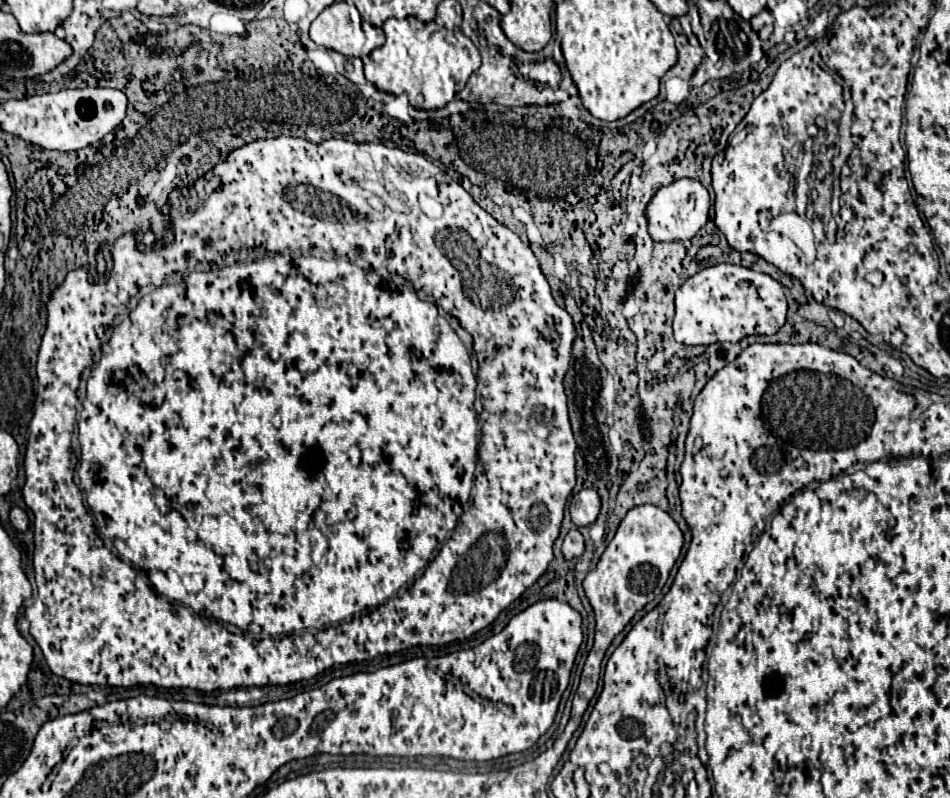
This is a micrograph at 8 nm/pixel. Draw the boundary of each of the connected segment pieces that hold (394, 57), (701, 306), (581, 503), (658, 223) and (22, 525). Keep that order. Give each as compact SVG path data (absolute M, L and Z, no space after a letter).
M410 16L401 20L387 19L385 25L383 25L383 31L387 35L387 41L385 41L383 47L371 51L369 61L365 65L365 77L379 91L393 93L393 95L403 95L405 93L409 97L409 103L415 109L427 109L427 111L431 111L431 109L445 107L455 97L455 93L459 93L465 87L465 83L471 77L471 73L477 71L479 65L481 65L481 57L479 57L477 47L459 29L449 31L449 29L439 27L435 21L419 23L419 20Z
M713 265L689 277L675 293L675 341L683 345L711 345L719 341L741 341L745 335L775 335L787 315L787 301L781 285L765 273L751 271L739 265Z
M583 489L577 495L573 495L571 505L569 505L569 513L571 519L577 527L585 527L585 525L593 525L597 515L601 511L601 497L595 489Z
M679 179L667 187L661 187L645 211L649 219L649 235L653 237L653 241L691 239L707 223L709 205L711 201L707 189L695 179Z
M13 507L13 509L11 509L11 523L13 523L13 527L15 527L17 531L27 531L27 527L29 527L29 517L27 517L27 513L25 513L23 509Z

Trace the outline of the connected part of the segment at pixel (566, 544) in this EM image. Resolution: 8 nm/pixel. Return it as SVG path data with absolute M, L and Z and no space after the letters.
M571 529L571 531L565 535L565 541L563 541L563 555L565 555L565 559L581 557L583 551L585 551L583 535L579 533L579 529Z

